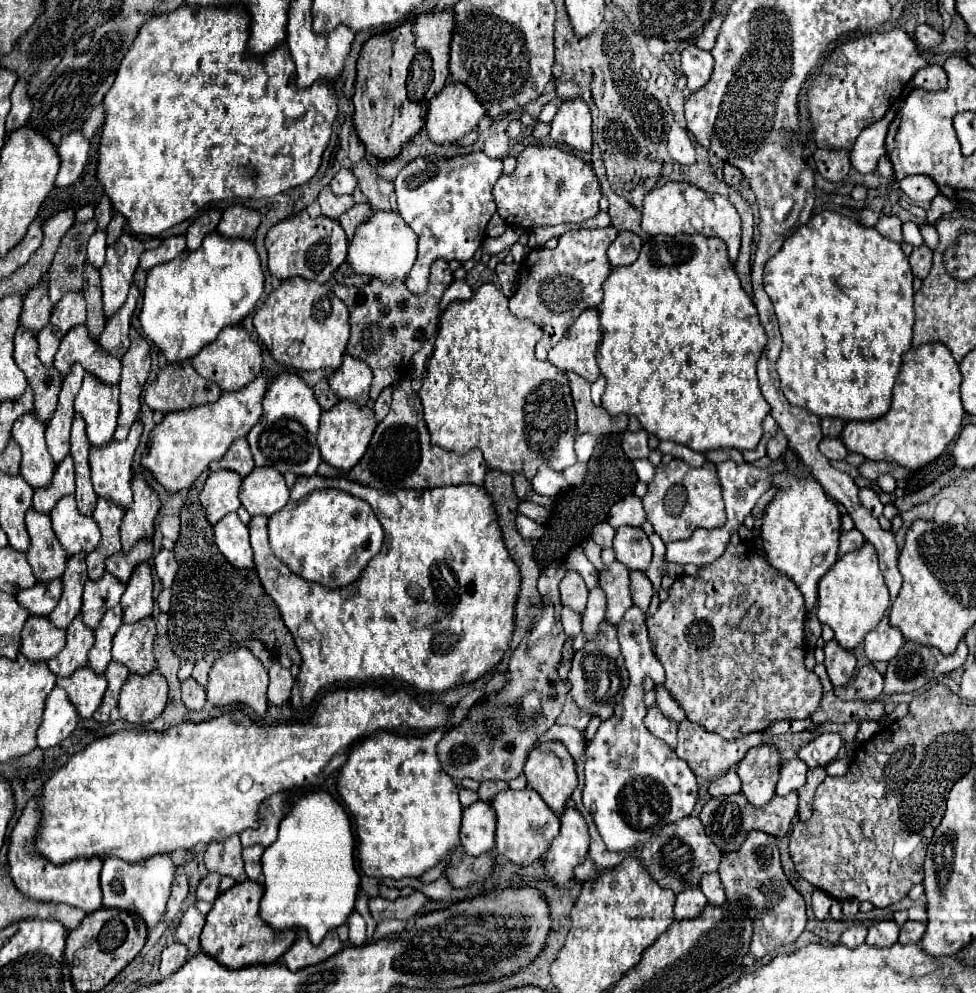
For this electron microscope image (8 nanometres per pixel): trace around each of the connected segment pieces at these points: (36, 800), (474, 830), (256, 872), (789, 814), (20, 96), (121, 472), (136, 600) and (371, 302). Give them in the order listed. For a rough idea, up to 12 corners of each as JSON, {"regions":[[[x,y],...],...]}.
{"regions":[[[30,797],[10,835],[14,885],[38,901],[102,907],[102,861],[52,865],[28,849],[40,825]],[[490,803],[464,809],[460,845],[468,855],[494,847]],[[246,847],[242,851],[248,879],[262,877],[260,857],[264,847]],[[796,791],[752,807],[742,793],[712,797],[700,813],[720,851],[738,849],[752,829],[788,833]],[[28,81],[12,91],[12,109],[6,131],[22,127],[32,111]],[[136,419],[124,441],[90,449],[98,495],[132,503],[132,457],[140,443]],[[136,565],[120,605],[126,623],[152,615],[152,575]],[[434,261],[428,289],[334,283],[350,311],[346,351],[374,373],[370,399],[404,376],[436,333],[454,281]]]}

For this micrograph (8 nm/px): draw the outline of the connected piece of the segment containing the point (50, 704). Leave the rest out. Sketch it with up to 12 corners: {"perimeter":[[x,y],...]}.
{"perimeter":[[64,689],[46,699],[38,747],[50,749],[76,729],[76,707]]}

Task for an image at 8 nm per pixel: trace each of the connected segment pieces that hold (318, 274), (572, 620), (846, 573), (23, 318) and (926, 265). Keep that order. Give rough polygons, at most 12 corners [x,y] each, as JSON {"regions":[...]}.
{"regions":[[[306,211],[268,231],[268,269],[328,283],[346,261],[336,219]],[[562,607],[566,637],[580,635],[580,615]],[[870,543],[818,583],[816,615],[852,651],[888,607]],[[48,283],[24,295],[20,325],[38,333],[48,325],[54,305]],[[928,245],[914,247],[910,255],[912,273],[924,279],[932,265]]]}

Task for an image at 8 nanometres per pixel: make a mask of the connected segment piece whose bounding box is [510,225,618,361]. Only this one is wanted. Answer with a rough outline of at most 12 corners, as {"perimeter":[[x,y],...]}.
{"perimeter":[[572,229],[522,261],[510,311],[536,357],[600,305],[618,229]]}

